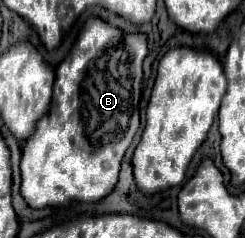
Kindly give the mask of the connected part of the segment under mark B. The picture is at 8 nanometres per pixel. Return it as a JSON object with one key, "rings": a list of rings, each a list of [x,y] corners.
{"rings":[[[100,16],[84,24],[72,50],[56,68],[48,112],[22,144],[22,196],[28,206],[60,206],[72,200],[98,202],[112,192],[122,156],[140,126],[138,104],[146,54],[146,34],[126,34]]]}

